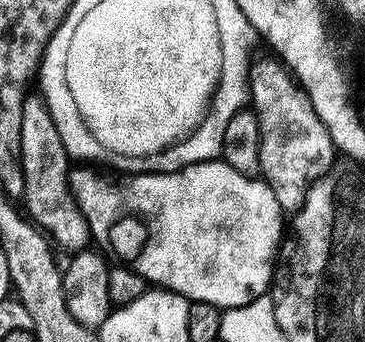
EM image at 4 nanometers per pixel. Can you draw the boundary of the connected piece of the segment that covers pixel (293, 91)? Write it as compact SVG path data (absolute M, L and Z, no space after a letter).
M276 57L261 58L249 68L251 109L257 116L261 147L260 177L275 192L282 211L296 212L305 203L313 183L319 181L334 165L335 147L329 130L319 120L308 94L301 89L292 73Z

